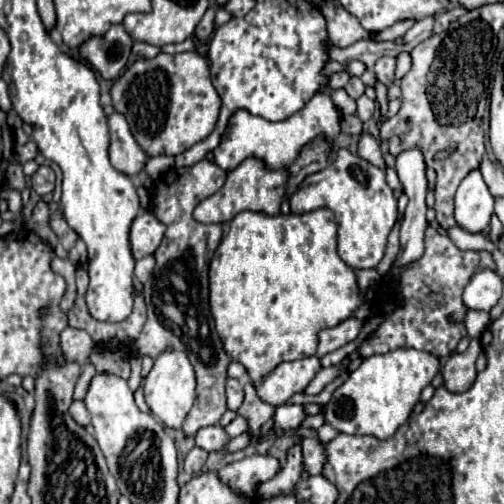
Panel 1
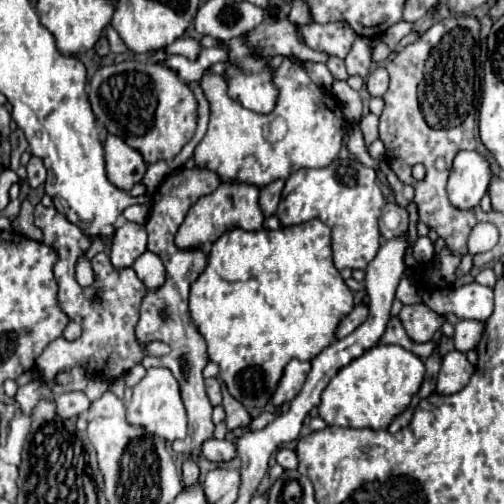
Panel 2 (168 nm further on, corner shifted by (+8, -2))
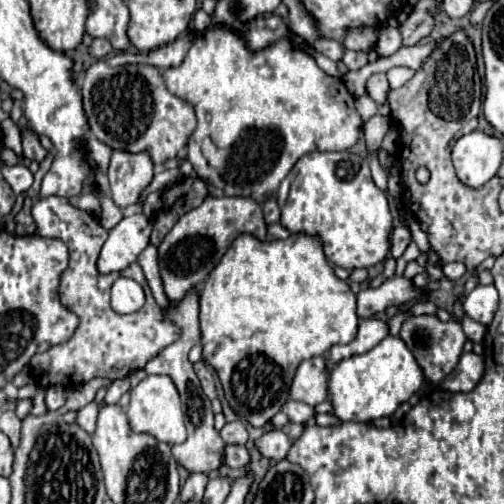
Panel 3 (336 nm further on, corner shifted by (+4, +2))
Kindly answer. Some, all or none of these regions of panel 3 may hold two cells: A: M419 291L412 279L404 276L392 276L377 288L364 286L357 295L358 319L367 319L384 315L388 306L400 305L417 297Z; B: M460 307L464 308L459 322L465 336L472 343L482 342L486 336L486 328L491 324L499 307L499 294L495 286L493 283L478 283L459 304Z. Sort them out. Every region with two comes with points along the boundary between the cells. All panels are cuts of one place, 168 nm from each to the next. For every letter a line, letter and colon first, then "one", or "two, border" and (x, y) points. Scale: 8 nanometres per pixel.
A: one
B: two, border (462, 314), (465, 313), (486, 327)

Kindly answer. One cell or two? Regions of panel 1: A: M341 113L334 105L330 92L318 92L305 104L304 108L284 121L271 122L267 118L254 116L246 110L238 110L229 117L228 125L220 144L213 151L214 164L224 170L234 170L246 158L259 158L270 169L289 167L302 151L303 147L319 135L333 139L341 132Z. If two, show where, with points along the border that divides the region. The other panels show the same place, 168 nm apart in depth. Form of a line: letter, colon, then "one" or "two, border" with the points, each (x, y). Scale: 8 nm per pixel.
A: one

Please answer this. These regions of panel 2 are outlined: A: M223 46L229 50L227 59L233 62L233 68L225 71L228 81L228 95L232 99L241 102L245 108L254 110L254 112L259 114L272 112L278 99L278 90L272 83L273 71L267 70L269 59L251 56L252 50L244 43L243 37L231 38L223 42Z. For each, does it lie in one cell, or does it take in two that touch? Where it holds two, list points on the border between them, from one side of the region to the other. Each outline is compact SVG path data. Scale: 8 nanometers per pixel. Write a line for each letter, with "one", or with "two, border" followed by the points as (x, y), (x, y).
A: one

